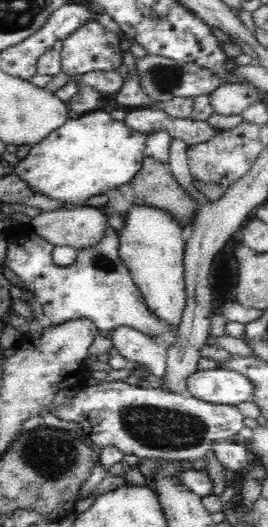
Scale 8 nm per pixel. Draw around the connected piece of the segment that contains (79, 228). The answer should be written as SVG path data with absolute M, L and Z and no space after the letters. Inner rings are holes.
M84 206L80 209L43 210L40 215L33 217L28 229L37 236L49 241L53 246L67 246L79 251L89 246L95 246L105 236L108 220L99 208Z

